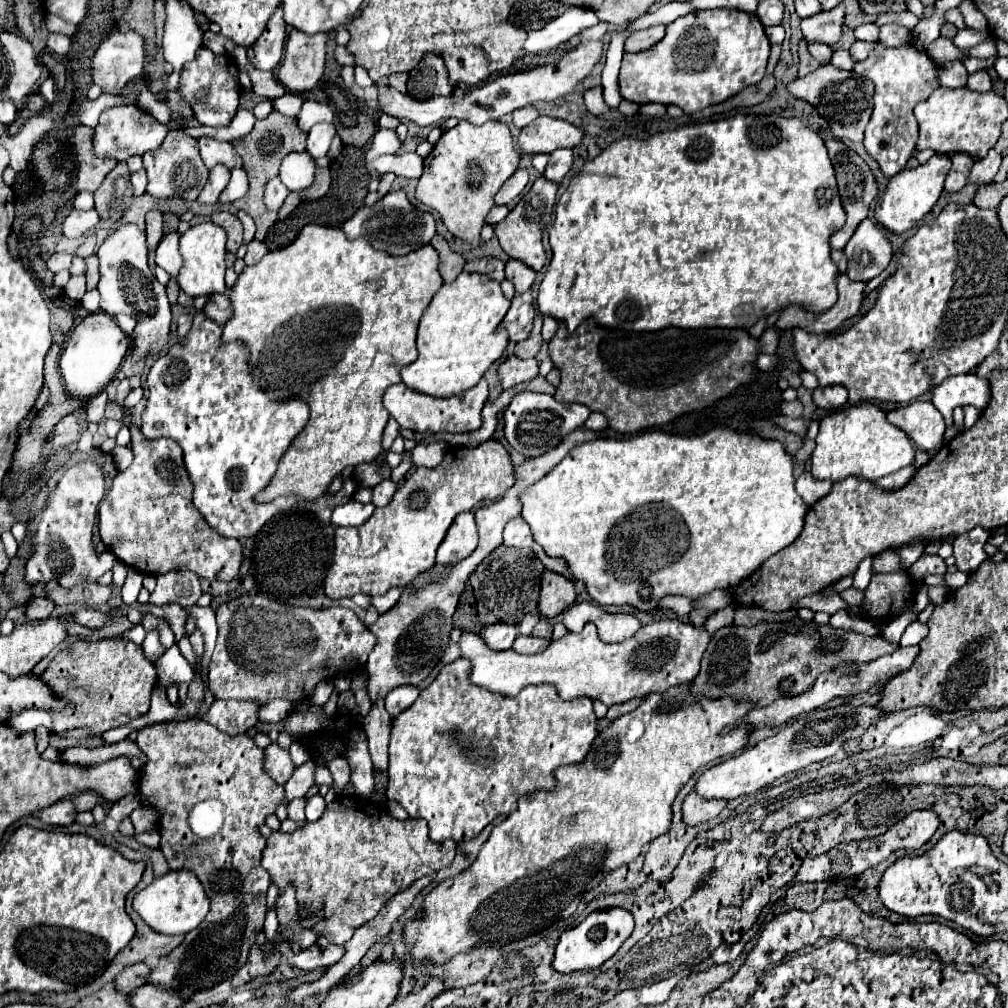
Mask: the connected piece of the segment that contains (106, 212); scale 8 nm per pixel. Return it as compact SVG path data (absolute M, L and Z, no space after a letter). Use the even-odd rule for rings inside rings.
M118 162L106 176L102 186L94 192L96 210L102 220L120 220L132 202L132 184L126 162Z

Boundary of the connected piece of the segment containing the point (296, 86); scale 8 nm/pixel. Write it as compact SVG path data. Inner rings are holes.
M292 30L286 40L284 62L278 70L280 82L292 92L312 90L324 72L326 34L304 34Z

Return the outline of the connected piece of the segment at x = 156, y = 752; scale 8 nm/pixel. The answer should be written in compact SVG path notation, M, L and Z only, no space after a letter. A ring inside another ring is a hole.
M192 718L192 720L178 720L176 724L144 726L142 730L138 730L136 744L148 758L146 764L140 768L138 792L140 792L140 800L154 806L160 816L158 820L158 832L162 836L160 852L164 854L172 870L182 870L182 868L192 870L202 882L202 886L206 888L206 894L210 898L208 918L204 918L204 922L200 922L196 930L190 930L184 942L176 950L172 950L172 954L160 958L158 966L152 968L152 972L146 978L148 984L172 986L180 992L182 998L190 1000L196 992L220 984L222 980L230 978L238 968L242 968L248 960L250 948L256 942L256 936L264 928L268 872L260 866L266 840L262 838L258 828L264 824L264 820L270 814L274 814L276 806L288 800L284 788L264 772L264 750L258 748L248 734L228 736L212 724L202 722L200 718ZM206 798L216 798L224 804L226 822L220 828L220 832L214 834L212 838L198 838L188 826L188 814L200 800Z

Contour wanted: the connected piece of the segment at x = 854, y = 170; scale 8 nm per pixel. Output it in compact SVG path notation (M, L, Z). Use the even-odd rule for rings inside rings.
M828 140L828 142L826 142L826 148L828 148L830 160L832 160L834 170L836 170L838 190L840 190L842 204L844 204L844 210L846 210L846 214L848 214L848 220L846 220L844 228L838 230L838 232L832 236L832 248L842 250L842 248L848 244L848 240L852 238L852 234L856 232L858 224L868 216L870 202L878 196L878 184L876 184L876 180L874 180L874 174L872 174L870 168L868 168L868 164L866 164L854 150L850 150L844 142L840 142L840 140Z

